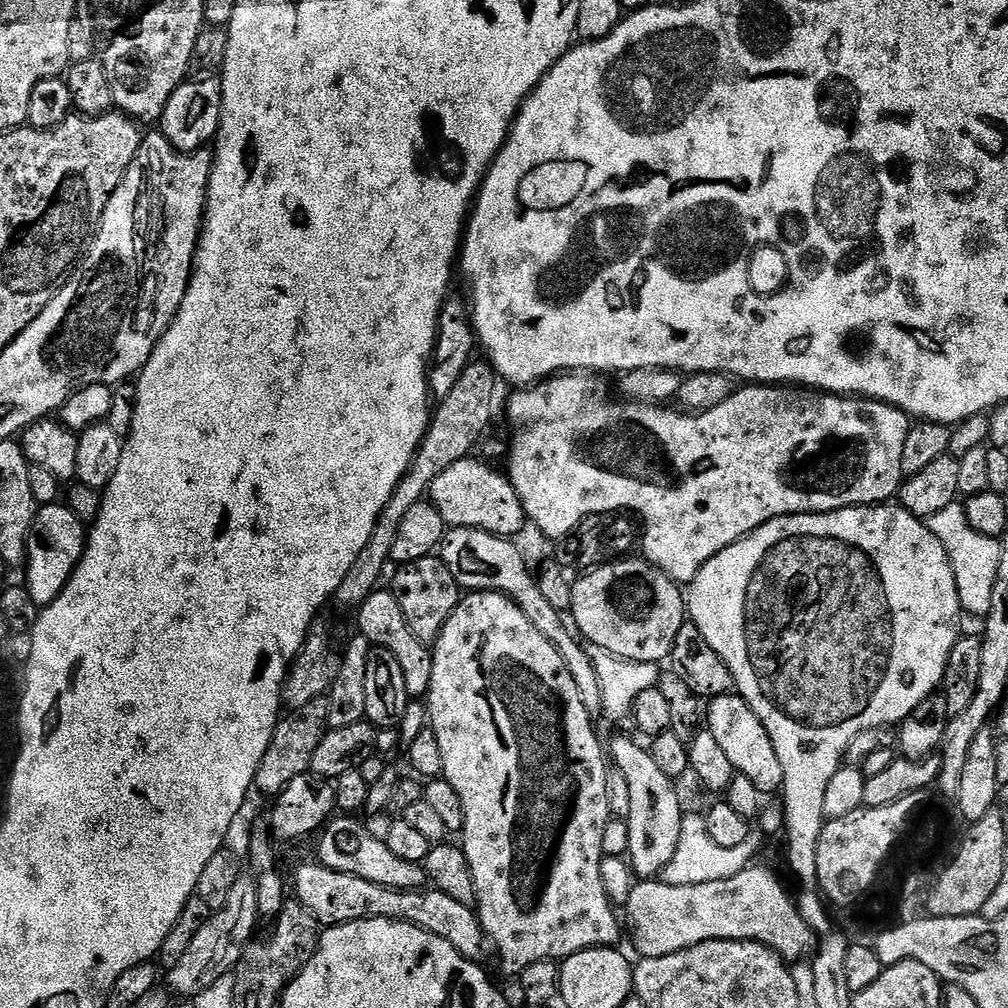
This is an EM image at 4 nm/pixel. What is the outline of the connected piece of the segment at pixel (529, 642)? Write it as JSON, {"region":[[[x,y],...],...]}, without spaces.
{"region":[[[469,591],[467,595],[461,599],[460,604],[454,610],[454,614],[450,614],[450,618],[446,622],[446,626],[442,626],[440,636],[432,648],[432,661],[434,662],[434,674],[430,678],[430,690],[426,697],[426,707],[428,709],[428,719],[432,732],[438,738],[438,747],[442,749],[442,773],[443,779],[450,782],[450,786],[454,790],[454,794],[458,794],[458,798],[462,802],[462,814],[464,815],[464,830],[462,833],[462,847],[466,858],[470,862],[470,874],[474,874],[474,886],[476,887],[476,903],[478,905],[478,915],[480,925],[484,927],[485,937],[490,938],[490,944],[496,947],[496,952],[500,955],[500,968],[506,975],[512,978],[519,977],[522,970],[526,970],[526,966],[530,966],[530,962],[542,962],[543,960],[563,961],[566,956],[573,956],[576,952],[582,952],[586,948],[603,948],[605,946],[615,945],[616,939],[620,936],[620,924],[616,921],[617,909],[611,900],[608,899],[604,883],[602,882],[602,870],[600,863],[604,861],[606,849],[604,849],[604,831],[608,828],[608,818],[610,819],[610,811],[608,805],[608,773],[609,765],[606,763],[606,748],[600,745],[600,740],[596,737],[596,728],[592,725],[594,720],[593,713],[586,710],[586,706],[582,702],[582,694],[578,694],[578,685],[574,683],[574,678],[570,678],[570,670],[566,668],[566,662],[562,662],[562,654],[558,654],[558,650],[550,642],[550,638],[546,638],[546,634],[538,634],[538,629],[534,626],[534,622],[530,622],[530,618],[526,618],[526,614],[522,614],[522,610],[513,600],[505,596],[503,592],[473,592]]]}

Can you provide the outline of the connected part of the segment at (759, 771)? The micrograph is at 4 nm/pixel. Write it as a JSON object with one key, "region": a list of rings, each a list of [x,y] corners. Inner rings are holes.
{"region":[[[739,694],[711,697],[709,706],[706,708],[706,728],[714,734],[718,746],[726,758],[736,767],[739,775],[750,778],[754,786],[761,794],[768,792],[779,793],[784,786],[784,775],[782,774],[782,762],[778,762],[778,754],[774,754],[774,746],[770,742],[770,734],[766,734],[766,726],[750,710],[750,706]]]}

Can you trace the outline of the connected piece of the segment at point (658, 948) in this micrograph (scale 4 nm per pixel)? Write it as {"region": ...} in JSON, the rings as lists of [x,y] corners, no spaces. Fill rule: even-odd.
{"region":[[[754,864],[744,868],[733,878],[715,882],[698,883],[695,886],[670,886],[663,880],[647,879],[635,883],[630,898],[624,905],[628,918],[632,944],[641,959],[646,957],[666,957],[678,950],[701,944],[708,940],[752,940],[774,949],[785,963],[795,964],[800,958],[809,957],[817,945],[817,937],[806,926],[799,907],[795,904],[780,882],[770,870]]]}

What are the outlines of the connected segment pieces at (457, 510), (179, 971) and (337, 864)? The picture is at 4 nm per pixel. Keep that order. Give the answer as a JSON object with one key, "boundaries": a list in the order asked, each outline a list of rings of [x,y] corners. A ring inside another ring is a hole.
{"boundaries":[[[[469,458],[454,462],[434,478],[430,503],[442,514],[449,529],[477,528],[495,536],[516,538],[526,525],[524,507],[503,471],[495,472],[483,459]]],[[[242,874],[231,887],[226,904],[210,917],[206,926],[202,926],[202,930],[198,930],[198,934],[194,934],[194,942],[190,942],[190,946],[186,950],[186,954],[182,954],[178,966],[167,969],[166,975],[168,975],[169,984],[167,987],[173,993],[176,991],[180,996],[194,998],[198,994],[202,994],[202,990],[206,990],[206,986],[214,986],[214,982],[218,982],[218,978],[229,975],[235,969],[240,955],[244,953],[245,948],[253,939],[252,931],[255,930],[256,924],[258,925],[256,876]]],[[[340,814],[329,820],[319,833],[315,859],[330,870],[354,874],[358,878],[366,878],[366,882],[378,882],[378,886],[390,886],[398,890],[423,889],[426,884],[423,864],[398,858],[398,854],[390,850],[384,839],[379,835],[375,836],[366,825],[359,824],[356,820],[359,819],[348,814]]]]}

